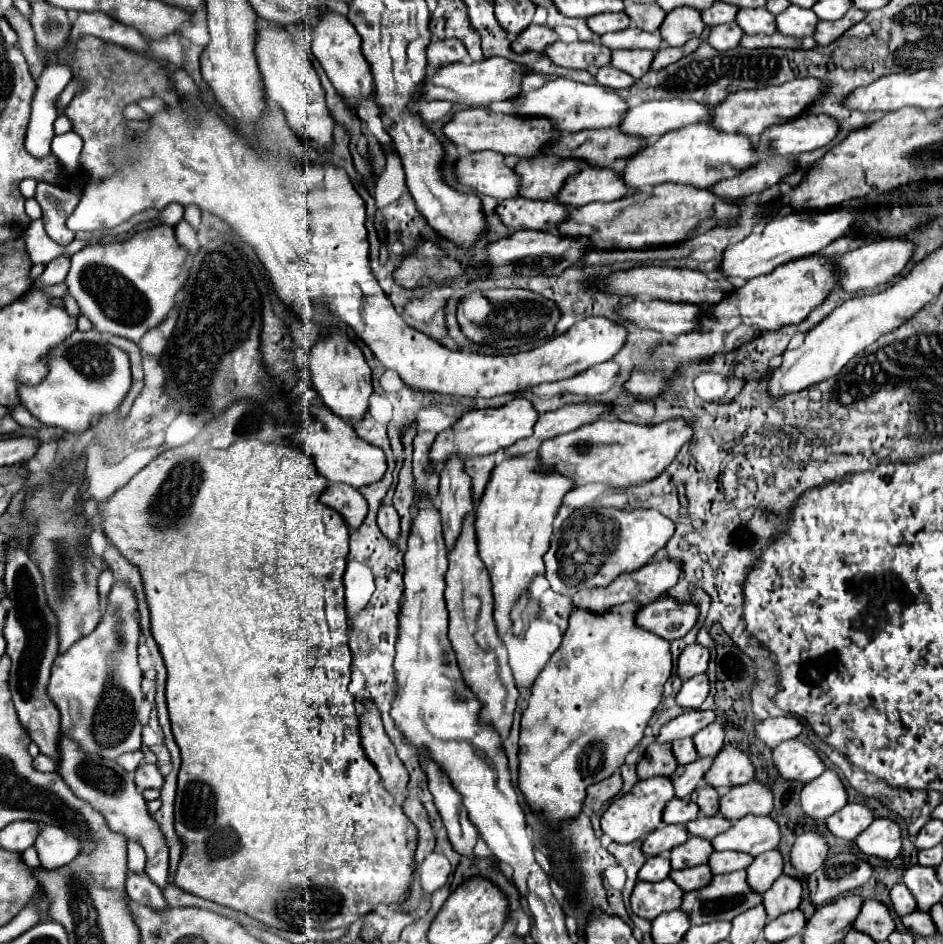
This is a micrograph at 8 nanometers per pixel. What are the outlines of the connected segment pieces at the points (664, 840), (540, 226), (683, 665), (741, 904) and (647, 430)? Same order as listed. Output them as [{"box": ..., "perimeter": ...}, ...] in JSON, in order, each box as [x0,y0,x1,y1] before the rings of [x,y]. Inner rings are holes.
[{"box":[642,825,688,857],"perimeter":[[[662,825],[644,839],[642,851],[646,857],[654,857],[658,853],[664,853],[664,851],[678,847],[686,839],[688,839],[686,825]]]},{"box":[498,199,568,233],"perimeter":[[[506,199],[498,205],[498,215],[502,223],[514,233],[518,229],[536,231],[556,231],[564,219],[568,219],[568,209],[556,201],[532,201],[532,199]]]},{"box":[678,643,710,679],"perimeter":[[[692,643],[678,657],[678,675],[682,679],[690,679],[694,675],[706,673],[708,663],[710,663],[710,651],[708,651],[708,647],[704,647],[700,643]]]},{"box":[682,871,762,925],"perimeter":[[[734,871],[734,873],[716,875],[708,887],[684,893],[684,897],[682,897],[682,911],[686,911],[690,915],[694,925],[702,925],[702,923],[724,921],[724,919],[732,921],[740,913],[744,913],[744,911],[748,911],[748,909],[752,909],[752,907],[756,907],[760,903],[762,903],[762,895],[752,891],[752,887],[748,887],[746,871]]]},{"box":[538,417,692,489],"perimeter":[[[682,417],[654,425],[626,423],[620,419],[598,419],[596,423],[544,441],[538,455],[546,467],[558,469],[562,475],[574,479],[576,485],[604,481],[612,487],[624,489],[660,475],[674,461],[682,445],[692,437],[692,427]]]}]

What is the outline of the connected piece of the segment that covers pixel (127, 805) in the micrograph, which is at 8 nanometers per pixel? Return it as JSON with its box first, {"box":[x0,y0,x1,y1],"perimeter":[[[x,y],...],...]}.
{"box":[58,737,168,889],"perimeter":[[[60,737],[58,741],[58,773],[60,777],[68,783],[68,787],[80,797],[86,799],[102,817],[108,821],[108,827],[112,831],[124,833],[128,839],[140,841],[140,845],[146,851],[146,875],[160,887],[164,889],[168,883],[168,847],[164,843],[164,837],[158,829],[158,823],[150,817],[146,809],[146,799],[134,785],[134,777],[124,771],[116,761],[92,755],[84,749],[80,749],[78,743],[74,743],[68,737]]]}

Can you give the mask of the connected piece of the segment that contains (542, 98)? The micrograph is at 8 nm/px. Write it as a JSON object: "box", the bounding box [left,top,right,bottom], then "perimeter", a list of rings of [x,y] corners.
{"box":[516,79,626,131],"perimeter":[[[554,79],[548,81],[544,87],[534,91],[524,91],[516,97],[520,103],[518,115],[522,117],[546,117],[554,123],[558,131],[584,131],[584,129],[604,129],[604,127],[618,127],[620,119],[626,111],[626,101],[618,97],[616,91],[604,85],[586,85],[572,79]]]}

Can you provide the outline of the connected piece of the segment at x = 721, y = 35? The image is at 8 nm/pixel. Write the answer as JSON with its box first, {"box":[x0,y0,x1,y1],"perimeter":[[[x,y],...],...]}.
{"box":[708,23,744,51],"perimeter":[[[726,23],[726,25],[710,29],[708,43],[718,51],[728,51],[732,47],[738,47],[742,37],[744,37],[744,31],[740,31],[736,23]]]}

